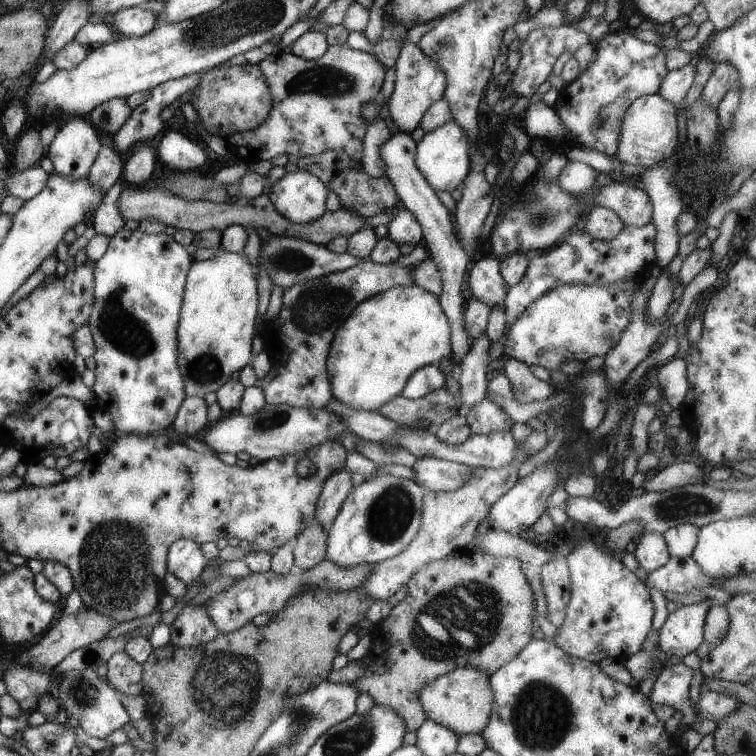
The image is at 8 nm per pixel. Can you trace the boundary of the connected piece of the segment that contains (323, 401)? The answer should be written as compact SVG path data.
M361 259L358 264L342 270L298 282L290 288L285 288L282 296L282 305L277 317L268 324L265 338L266 350L271 355L275 372L274 378L263 389L266 403L271 405L288 405L298 408L324 408L332 399L332 384L328 378L328 356L334 336L342 323L352 314L353 310L363 300L375 294L380 294L394 286L410 286L415 284L412 280L412 270L416 264L398 266L398 264L378 264L372 259Z

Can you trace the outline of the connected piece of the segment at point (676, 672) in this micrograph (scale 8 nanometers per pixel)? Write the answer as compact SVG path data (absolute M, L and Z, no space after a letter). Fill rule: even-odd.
M681 661L664 666L660 676L657 676L658 682L654 684L652 692L650 692L651 704L666 706L672 700L680 702L688 694L693 674L694 670Z

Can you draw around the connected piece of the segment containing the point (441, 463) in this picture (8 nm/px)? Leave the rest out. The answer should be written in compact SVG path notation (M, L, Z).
M429 456L420 457L411 468L414 472L413 481L426 491L458 490L472 472L472 466L464 463Z

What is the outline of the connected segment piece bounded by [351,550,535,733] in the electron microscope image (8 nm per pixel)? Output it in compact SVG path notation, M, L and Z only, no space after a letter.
M461 550L455 554L450 554L446 558L428 562L428 564L422 566L420 570L416 570L407 583L408 592L406 592L404 600L390 610L390 614L388 614L385 620L374 625L374 630L370 633L372 636L372 647L366 656L361 658L362 664L364 664L364 674L351 682L352 686L354 686L358 692L367 692L368 696L372 698L373 704L382 704L382 706L386 706L386 708L392 708L392 710L404 720L406 733L417 731L427 719L420 702L420 688L424 686L424 684L428 684L431 680L458 667L472 666L478 668L478 670L484 672L484 674L491 675L493 672L496 672L498 668L502 668L502 666L508 664L513 658L516 658L516 656L528 646L528 643L533 639L532 626L535 624L531 614L534 609L532 588L526 580L522 570L522 562L520 562L518 558L504 556L496 558L496 556L490 556L490 554L473 552L472 550Z

